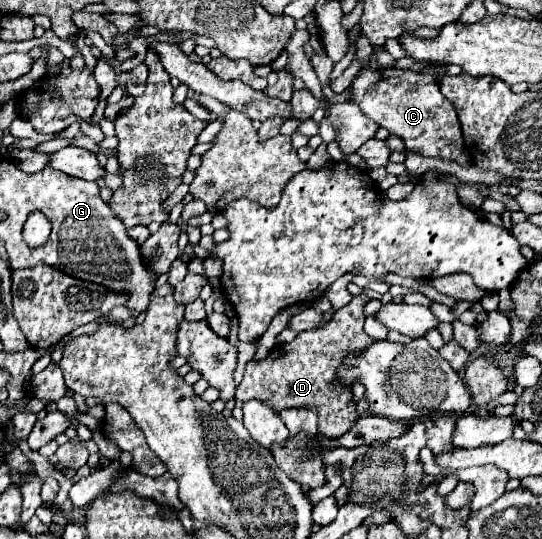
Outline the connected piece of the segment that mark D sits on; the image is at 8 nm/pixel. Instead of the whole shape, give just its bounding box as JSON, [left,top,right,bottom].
[235,294,373,438]

